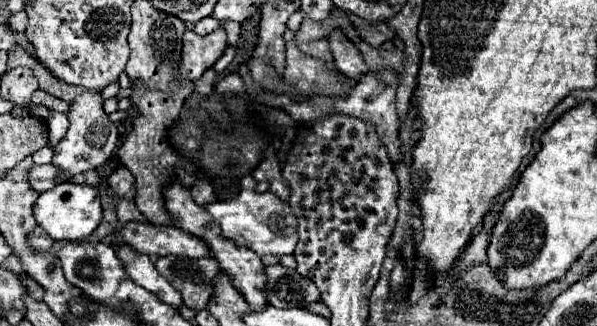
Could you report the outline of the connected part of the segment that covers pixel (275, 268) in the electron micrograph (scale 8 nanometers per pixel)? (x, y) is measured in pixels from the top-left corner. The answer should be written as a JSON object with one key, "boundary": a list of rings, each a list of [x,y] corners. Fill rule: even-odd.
{"boundary":[[[280,263],[266,267],[266,299],[274,307],[304,307],[320,299],[320,293],[308,277]]]}

